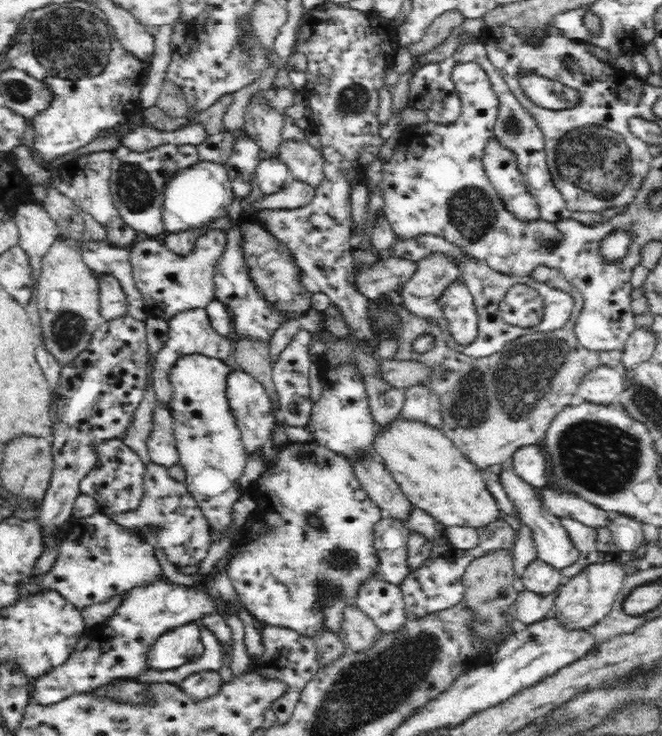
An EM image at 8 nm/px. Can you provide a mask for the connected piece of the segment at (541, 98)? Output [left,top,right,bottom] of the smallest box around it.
[516,71,578,110]

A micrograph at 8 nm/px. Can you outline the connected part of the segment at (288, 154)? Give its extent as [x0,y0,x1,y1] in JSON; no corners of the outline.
[278,140,324,188]

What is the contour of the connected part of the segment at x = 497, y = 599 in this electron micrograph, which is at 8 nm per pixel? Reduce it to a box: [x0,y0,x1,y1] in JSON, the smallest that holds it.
[463,548,517,640]

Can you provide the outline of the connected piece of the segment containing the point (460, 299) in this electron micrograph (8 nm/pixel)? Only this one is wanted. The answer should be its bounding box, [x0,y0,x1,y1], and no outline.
[441,279,478,345]

